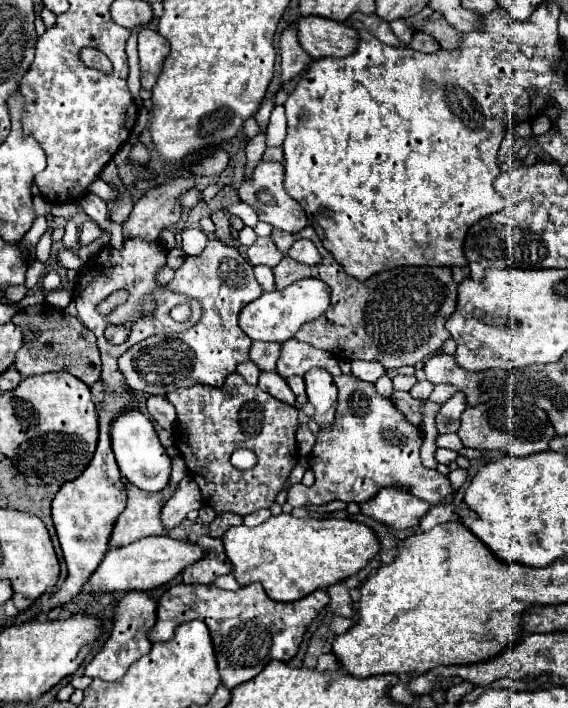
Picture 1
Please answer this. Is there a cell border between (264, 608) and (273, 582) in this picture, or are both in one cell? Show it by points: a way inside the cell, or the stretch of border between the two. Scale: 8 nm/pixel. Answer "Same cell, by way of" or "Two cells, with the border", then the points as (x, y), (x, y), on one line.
Two cells, with the border (241, 586), (245, 587), (252, 583), (260, 582), (270, 599), (284, 603), (299, 601), (302, 597), (307, 597), (310, 593), (317, 590), (327, 590)

